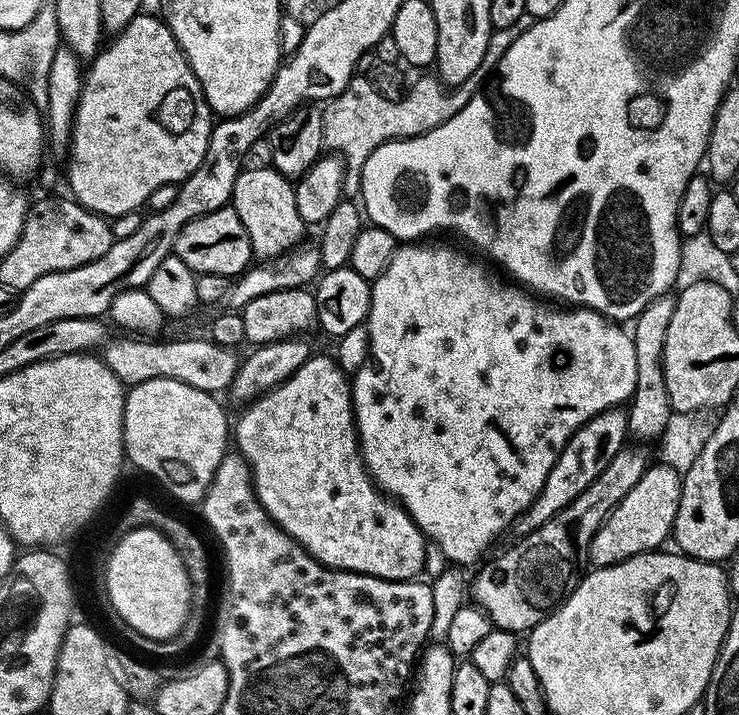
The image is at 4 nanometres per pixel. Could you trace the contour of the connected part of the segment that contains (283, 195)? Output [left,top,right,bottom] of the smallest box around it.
[230,168,302,254]

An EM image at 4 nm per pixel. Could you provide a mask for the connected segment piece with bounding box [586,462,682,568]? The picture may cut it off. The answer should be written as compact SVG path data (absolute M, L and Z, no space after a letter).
M656 462L645 470L643 478L636 486L616 506L614 506L608 517L605 518L604 524L601 525L594 538L590 541L586 549L587 559L592 559L591 562L595 567L605 568L611 564L622 562L631 556L637 556L643 552L654 552L661 547L660 544L665 539L669 539L672 523L678 514L678 502L680 501L680 486L682 483L681 473L676 472L671 466L663 462Z

